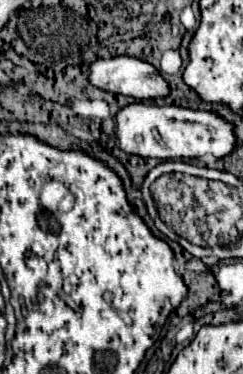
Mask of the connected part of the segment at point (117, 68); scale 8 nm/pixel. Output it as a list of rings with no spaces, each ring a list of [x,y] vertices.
[[[132,56],[96,60],[90,66],[90,82],[102,90],[138,100],[154,100],[170,94],[170,84],[162,74],[150,62]]]

